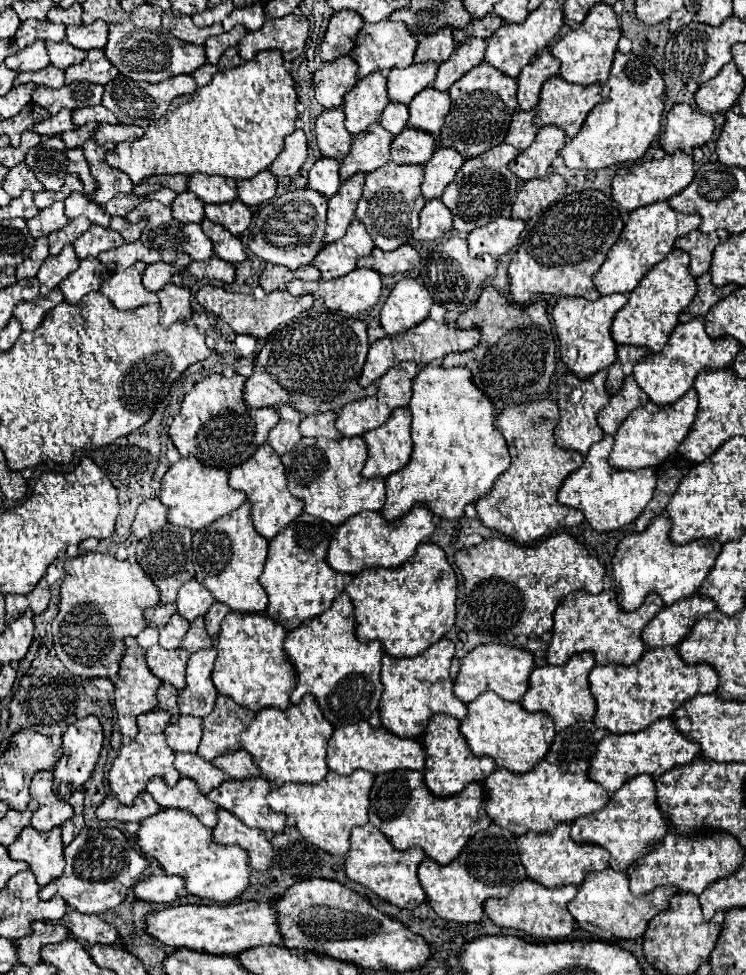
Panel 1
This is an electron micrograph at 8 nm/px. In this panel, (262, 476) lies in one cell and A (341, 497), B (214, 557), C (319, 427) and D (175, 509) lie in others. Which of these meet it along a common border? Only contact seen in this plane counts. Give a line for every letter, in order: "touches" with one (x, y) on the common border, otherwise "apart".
A: touches (287, 485)
B: touches (253, 524)
C: apart
D: touches (235, 489)

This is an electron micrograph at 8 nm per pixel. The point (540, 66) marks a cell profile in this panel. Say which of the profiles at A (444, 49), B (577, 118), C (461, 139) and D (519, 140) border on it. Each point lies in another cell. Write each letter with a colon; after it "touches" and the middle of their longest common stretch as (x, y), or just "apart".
A: apart
B: touches (541, 89)
C: touches (516, 94)
D: touches (526, 110)

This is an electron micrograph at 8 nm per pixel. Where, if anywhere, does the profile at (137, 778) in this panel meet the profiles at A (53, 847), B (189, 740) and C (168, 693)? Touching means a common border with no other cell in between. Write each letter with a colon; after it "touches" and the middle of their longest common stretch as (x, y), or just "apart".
A: apart
B: touches (165, 739)
C: touches (166, 712)

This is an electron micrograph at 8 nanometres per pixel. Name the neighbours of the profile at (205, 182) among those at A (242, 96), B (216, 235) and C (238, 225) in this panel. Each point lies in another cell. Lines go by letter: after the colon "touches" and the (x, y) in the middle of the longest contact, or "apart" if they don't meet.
A: touches (214, 175)
B: apart
C: touches (220, 203)

